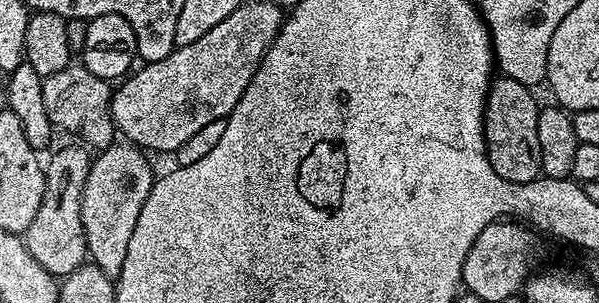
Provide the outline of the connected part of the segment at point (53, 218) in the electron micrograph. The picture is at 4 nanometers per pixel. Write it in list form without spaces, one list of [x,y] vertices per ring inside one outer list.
[[[83,145],[80,146],[64,146],[49,162],[47,159],[44,200],[38,216],[26,232],[26,245],[34,260],[38,260],[38,264],[42,264],[42,268],[46,268],[46,272],[53,276],[73,274],[85,265],[89,257],[88,240],[84,235],[82,200],[93,155]]]

